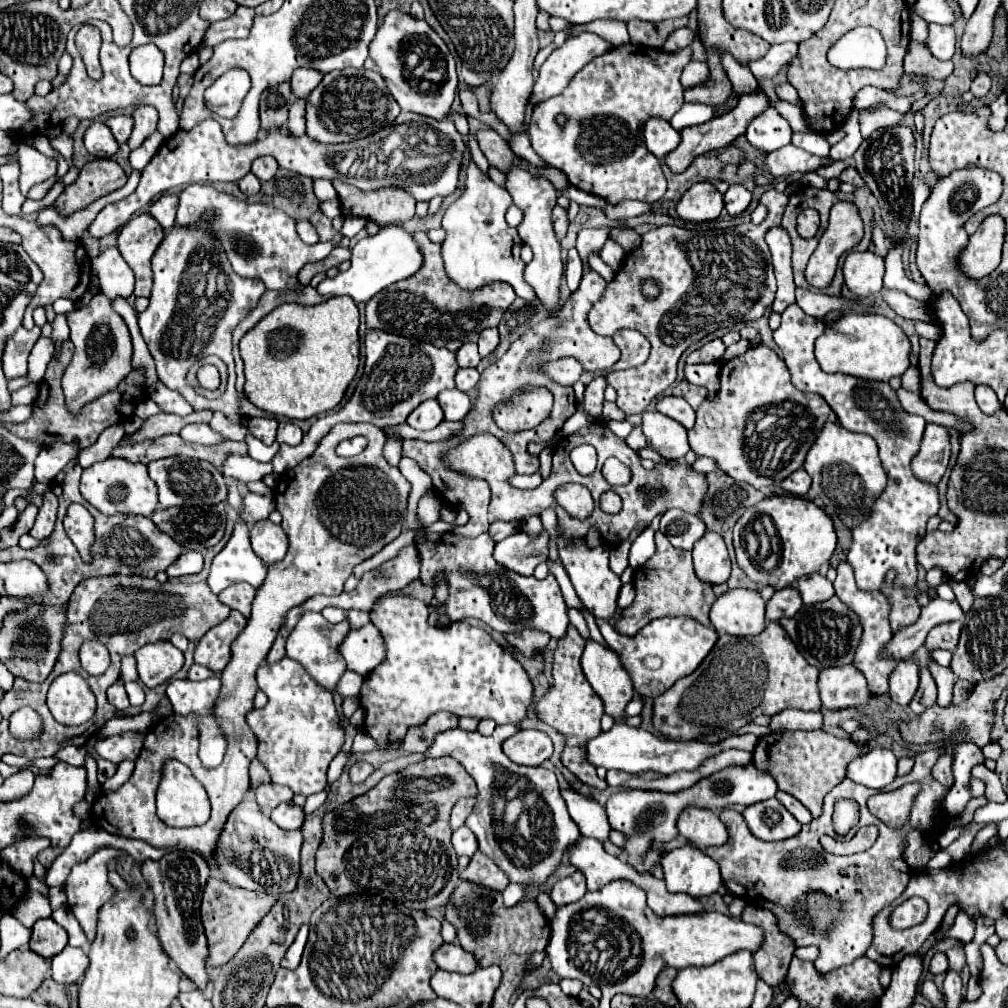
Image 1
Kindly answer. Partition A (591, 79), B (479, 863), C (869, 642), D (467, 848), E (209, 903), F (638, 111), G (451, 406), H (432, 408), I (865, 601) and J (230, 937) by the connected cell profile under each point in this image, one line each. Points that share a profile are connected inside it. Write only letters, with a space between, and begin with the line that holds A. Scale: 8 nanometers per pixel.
A F
B
C I
D
E J
G
H

